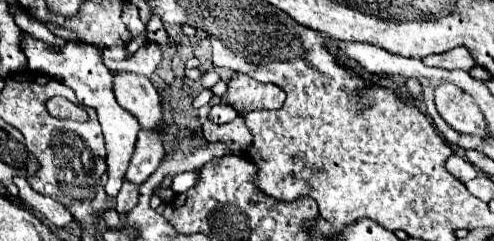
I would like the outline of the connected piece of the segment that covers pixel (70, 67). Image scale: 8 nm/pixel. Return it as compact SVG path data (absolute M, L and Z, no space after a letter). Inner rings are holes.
M27 33L23 35L23 51L29 59L29 69L33 71L41 71L61 83L67 83L67 87L71 87L77 95L77 101L81 105L87 107L95 107L97 115L99 115L99 123L103 127L103 135L105 135L105 147L107 147L107 185L105 191L107 195L117 195L121 185L123 185L123 175L127 171L127 163L131 161L131 155L135 151L135 143L137 143L137 133L141 131L137 119L125 111L115 95L113 95L113 71L103 63L103 53L101 49L93 47L93 45L85 45L85 43L75 43L69 41L65 45L65 49L53 49L47 47L35 39L31 39Z

